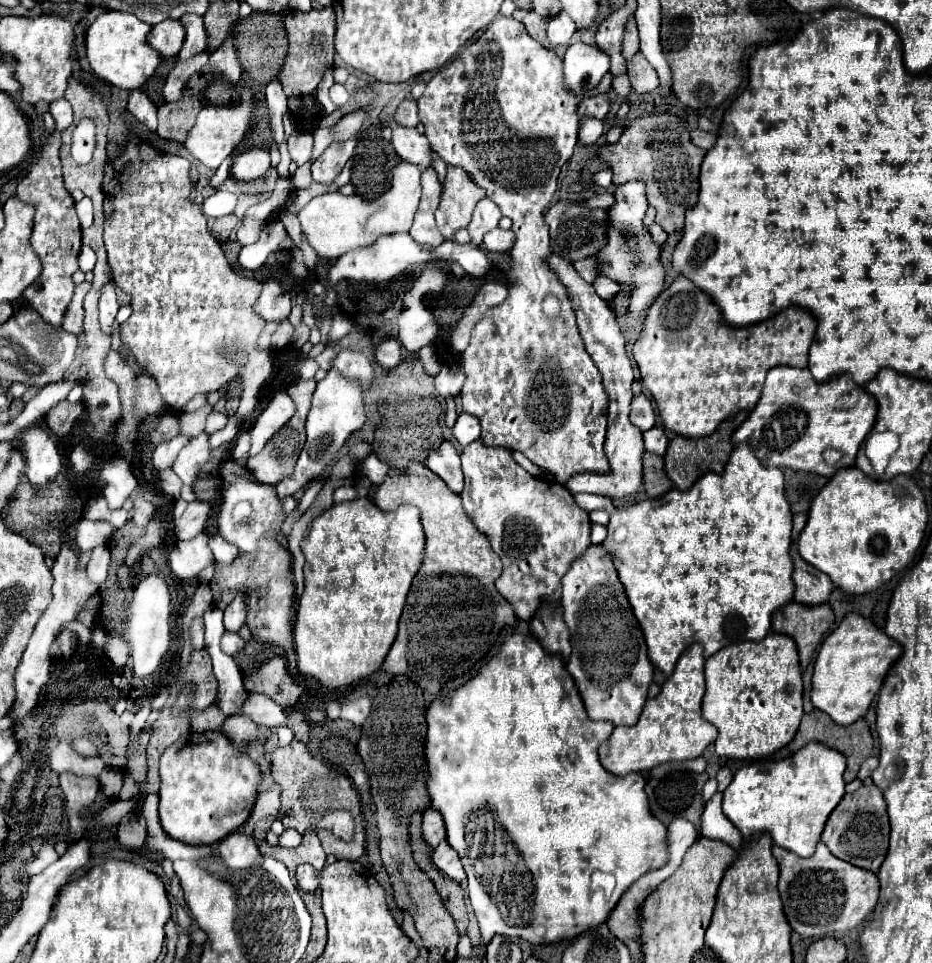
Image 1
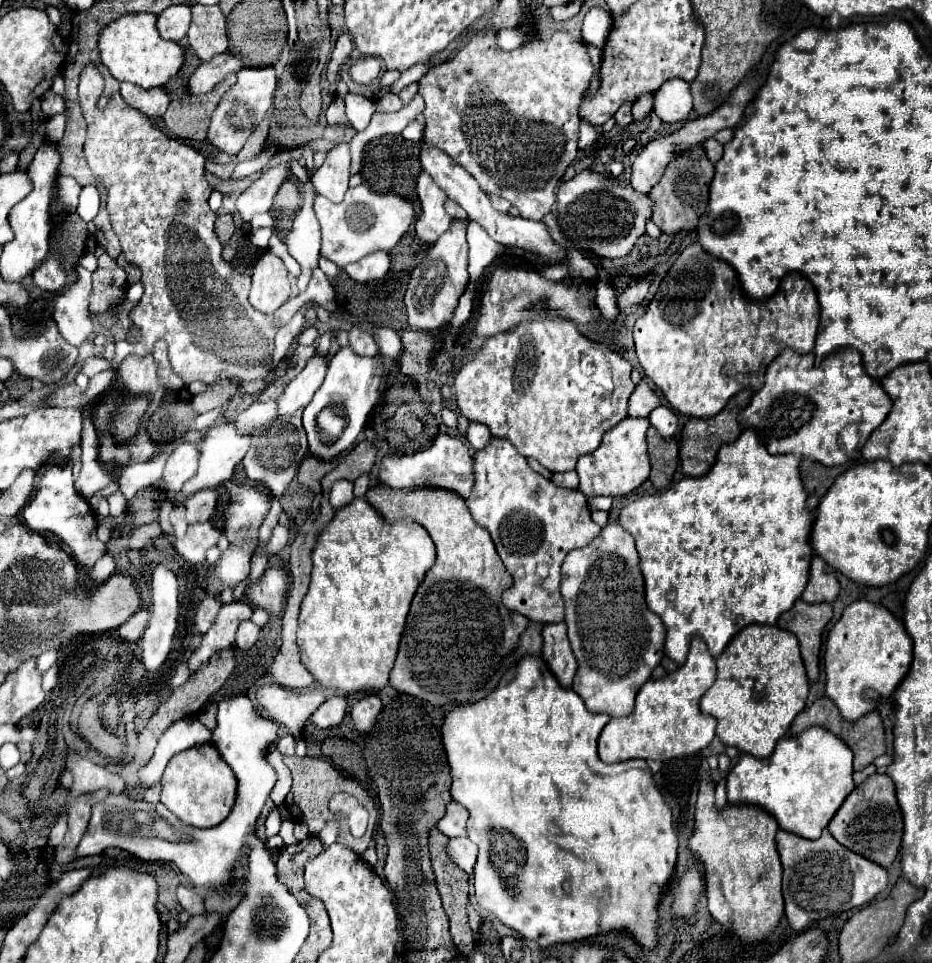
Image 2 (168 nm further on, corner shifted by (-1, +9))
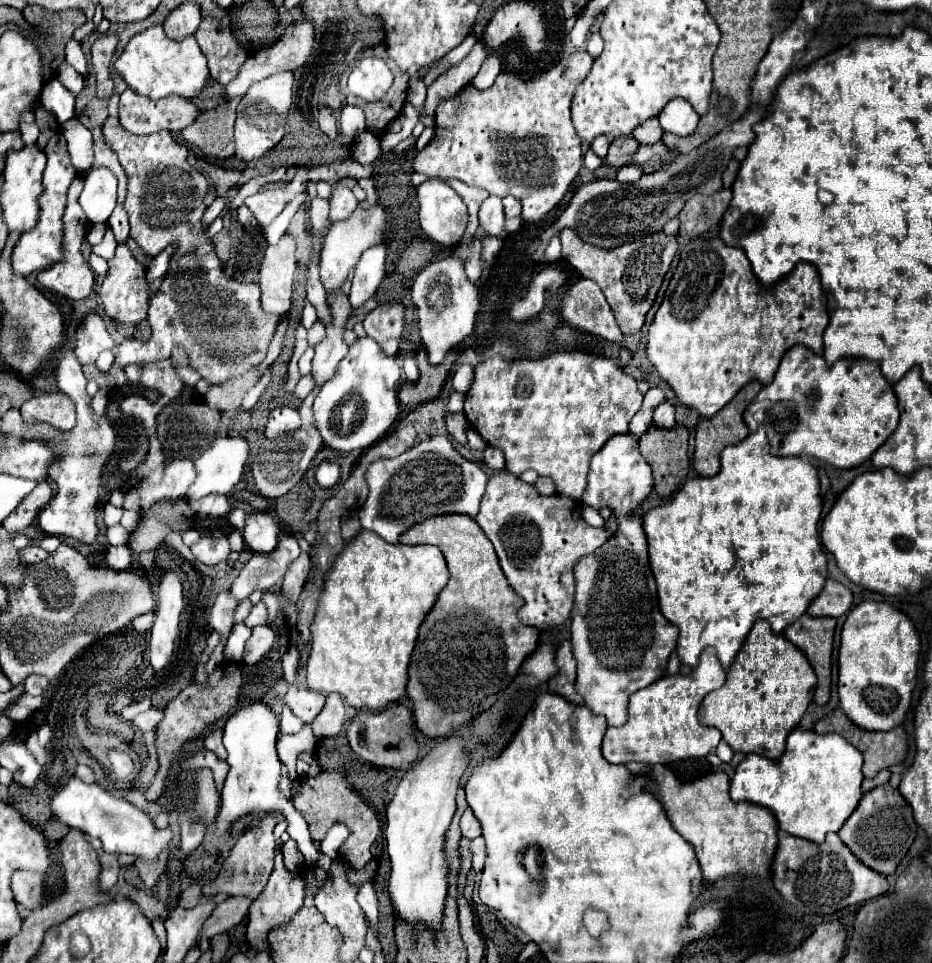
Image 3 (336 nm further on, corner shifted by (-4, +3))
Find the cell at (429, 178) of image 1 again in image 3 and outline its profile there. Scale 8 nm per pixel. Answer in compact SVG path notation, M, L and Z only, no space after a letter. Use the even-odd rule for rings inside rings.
M439 178L427 180L417 188L417 200L419 200L419 224L429 240L445 246L455 246L457 242L461 242L469 224L469 212L463 198L449 184L445 184Z

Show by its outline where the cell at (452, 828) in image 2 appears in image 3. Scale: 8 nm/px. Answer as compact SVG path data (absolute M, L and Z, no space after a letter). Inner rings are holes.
M467 808L461 816L461 832L465 838L477 838L481 836L481 822L475 818L473 810Z

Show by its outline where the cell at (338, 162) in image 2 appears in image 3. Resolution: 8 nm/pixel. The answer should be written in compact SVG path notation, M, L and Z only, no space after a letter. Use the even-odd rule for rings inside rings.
M339 180L335 186L337 188L335 188L335 194L331 198L329 218L331 218L331 222L341 222L341 220L347 220L349 214L357 208L357 200L355 200L351 188L347 188L343 180Z

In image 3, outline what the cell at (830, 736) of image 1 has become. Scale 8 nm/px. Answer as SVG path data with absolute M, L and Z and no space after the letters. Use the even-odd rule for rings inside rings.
M837 708L833 714L829 714L827 718L819 720L815 724L815 732L819 734L829 734L829 732L835 732L835 734L841 734L847 742L851 742L865 758L865 768L863 768L863 774L865 778L875 778L879 770L883 768L889 768L889 766L895 766L895 764L901 764L907 756L907 750L909 750L909 740L907 740L907 734L901 726L897 726L895 730L889 730L889 732L867 732L859 726L855 726L841 708Z

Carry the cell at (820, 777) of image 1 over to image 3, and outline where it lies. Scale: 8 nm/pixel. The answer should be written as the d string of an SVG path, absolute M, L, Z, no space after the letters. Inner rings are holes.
M795 728L789 734L785 754L777 762L759 754L747 754L731 778L731 798L769 808L781 830L821 844L825 834L839 832L857 808L863 796L861 766L863 756L859 750L839 734L817 734Z

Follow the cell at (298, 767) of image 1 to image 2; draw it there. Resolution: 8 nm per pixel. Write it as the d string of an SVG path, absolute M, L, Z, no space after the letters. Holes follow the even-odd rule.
M294 754L294 756L284 756L284 764L286 764L286 766L290 768L290 772L292 772L292 788L290 788L288 812L292 814L294 820L306 824L308 830L310 830L310 834L318 834L318 832L332 820L332 814L330 814L330 810L328 810L328 802L330 802L330 798L332 798L334 794L338 794L338 792L352 794L352 796L370 812L372 822L370 822L370 826L368 826L368 830L366 830L366 834L364 834L362 838L354 838L352 834L348 834L348 830L342 830L342 832L340 832L340 834L344 834L344 846L348 846L348 848L354 850L356 854L362 854L362 852L368 848L370 840L372 840L372 832L374 832L376 816L378 816L378 810L374 808L374 802L372 802L372 798L368 796L368 792L366 792L356 780L344 778L330 762L320 760L320 758L310 758L310 756L300 758L300 756Z

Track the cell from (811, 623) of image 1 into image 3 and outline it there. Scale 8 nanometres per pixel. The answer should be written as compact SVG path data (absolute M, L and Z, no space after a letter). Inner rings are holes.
M803 614L797 622L787 626L783 634L807 654L807 660L811 662L819 678L813 700L819 706L825 706L831 696L831 654L835 618L811 618L809 614Z

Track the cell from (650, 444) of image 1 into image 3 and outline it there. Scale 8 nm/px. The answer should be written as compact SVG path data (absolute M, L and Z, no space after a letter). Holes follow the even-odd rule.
M663 400L659 406L655 406L653 422L661 428L673 428L675 426L675 406L669 400Z

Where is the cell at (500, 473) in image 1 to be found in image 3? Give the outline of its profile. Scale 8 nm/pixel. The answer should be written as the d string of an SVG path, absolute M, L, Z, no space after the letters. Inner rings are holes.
M507 470L495 472L489 478L487 492L483 496L481 510L475 520L485 532L485 536L493 542L509 586L525 600L525 606L519 610L519 620L539 630L551 630L561 626L569 618L573 598L575 598L573 568L579 562L579 558L593 554L597 548L601 548L607 542L609 536L605 528L591 528L581 516L579 502L575 502L573 498L565 498L559 494L541 496L531 484L525 484L519 476Z

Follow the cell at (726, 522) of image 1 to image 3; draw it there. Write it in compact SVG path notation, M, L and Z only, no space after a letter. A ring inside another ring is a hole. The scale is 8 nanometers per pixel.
M763 430L751 432L743 442L725 448L717 476L687 480L671 502L643 516L659 606L665 618L679 628L677 654L683 664L697 666L701 652L713 646L721 666L729 668L756 620L771 622L771 628L779 634L807 610L827 580L827 556L821 550L819 520L817 468L807 458L773 456Z

